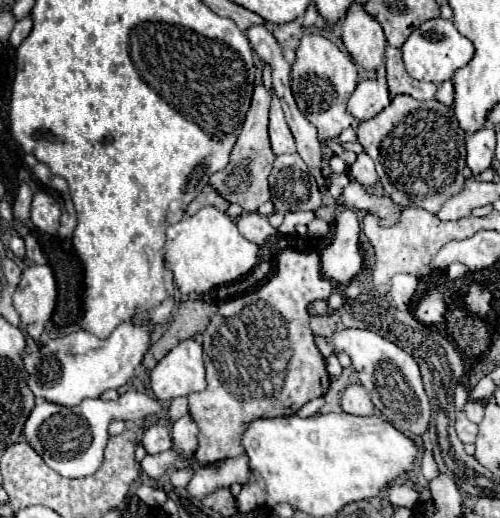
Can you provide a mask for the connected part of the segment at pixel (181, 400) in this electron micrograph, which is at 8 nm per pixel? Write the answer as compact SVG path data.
M177 397L177 399L171 403L171 407L169 407L169 417L171 417L173 421L177 421L177 419L183 417L183 415L189 415L189 403L187 403L187 397Z

